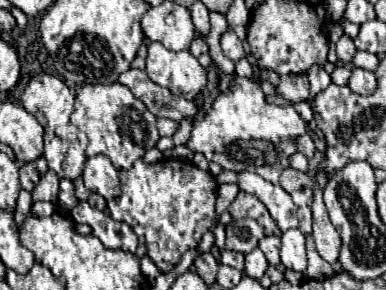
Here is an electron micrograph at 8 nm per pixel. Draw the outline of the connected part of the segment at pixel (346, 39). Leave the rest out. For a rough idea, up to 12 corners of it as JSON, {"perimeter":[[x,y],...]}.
{"perimeter":[[344,36],[336,42],[338,60],[350,62],[356,46]]}

